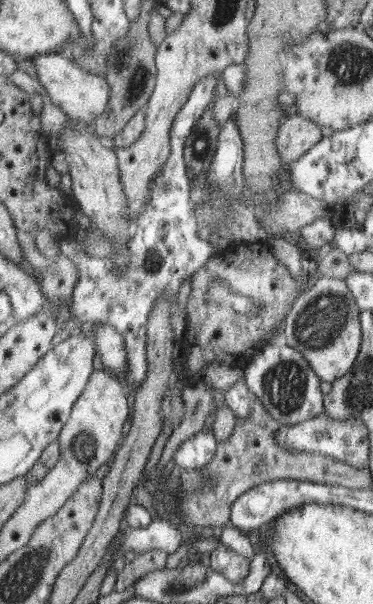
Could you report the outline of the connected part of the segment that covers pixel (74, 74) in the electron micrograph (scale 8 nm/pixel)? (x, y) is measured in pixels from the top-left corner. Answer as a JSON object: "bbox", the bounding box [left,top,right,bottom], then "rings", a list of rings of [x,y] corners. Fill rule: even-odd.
{"bbox":[32,52,111,125],"rings":[[[64,52],[35,55],[32,61],[36,68],[37,80],[48,92],[52,104],[58,106],[70,118],[93,125],[94,120],[110,106],[111,89],[106,78],[88,74]]]}

